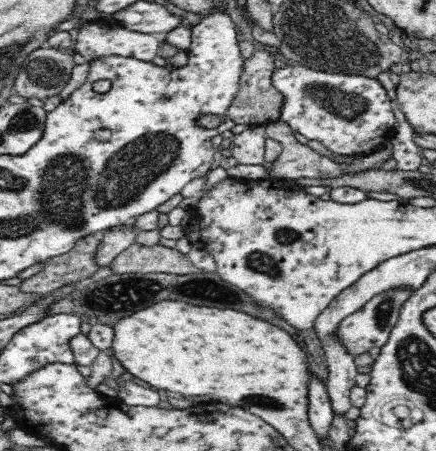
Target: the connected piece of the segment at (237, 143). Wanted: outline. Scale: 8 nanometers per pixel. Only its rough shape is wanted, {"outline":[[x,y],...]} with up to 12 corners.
{"outline":[[251,125],[231,139],[239,164],[262,164],[265,125]]}

